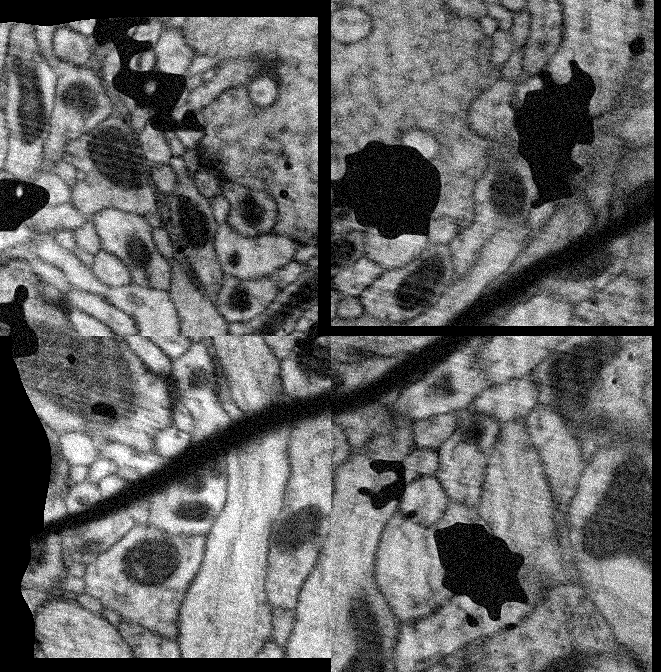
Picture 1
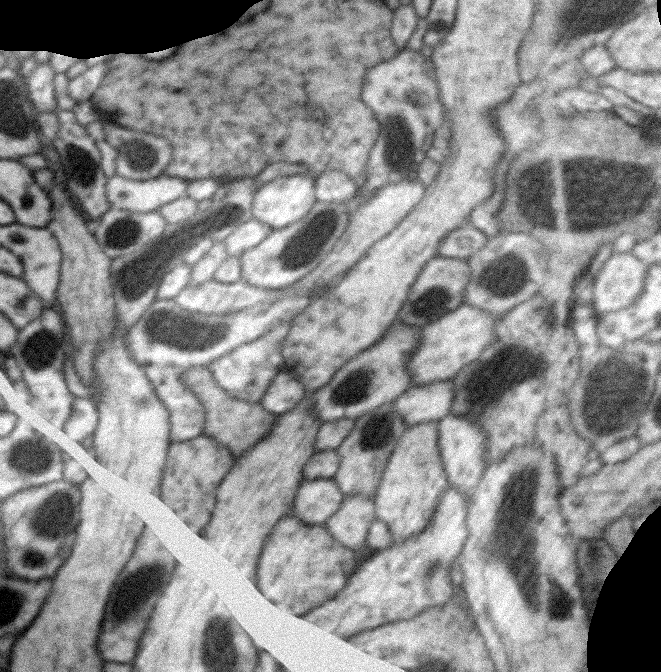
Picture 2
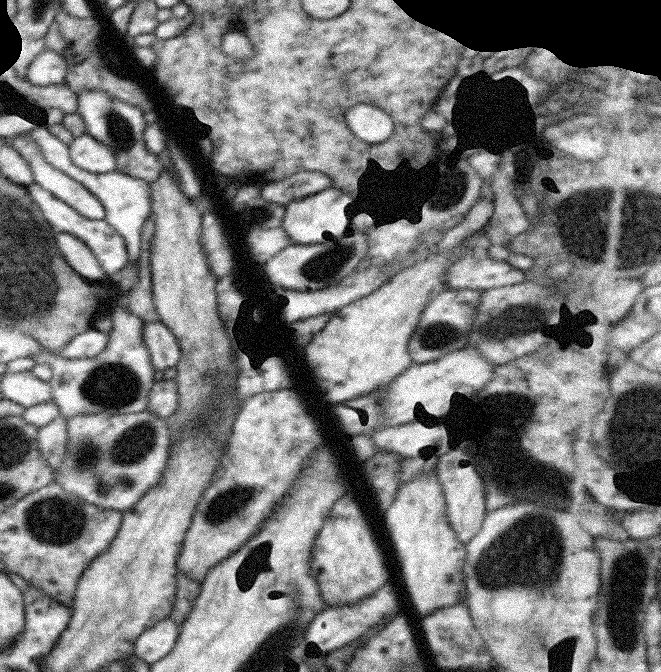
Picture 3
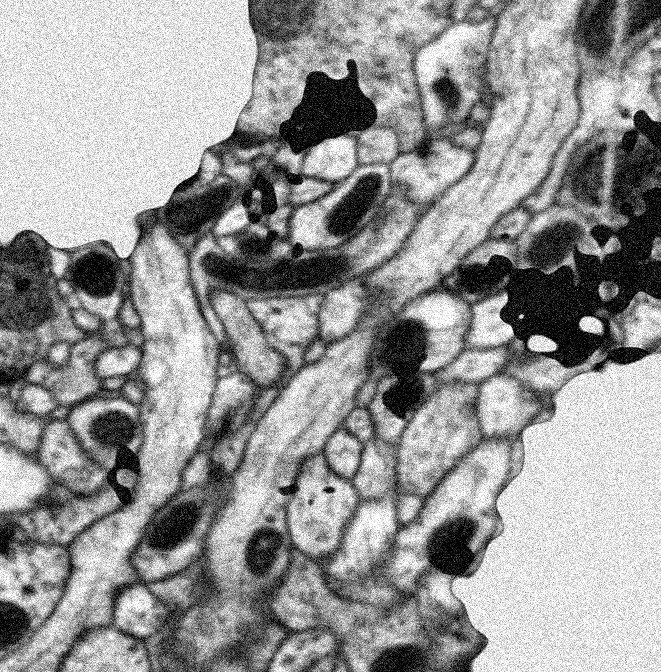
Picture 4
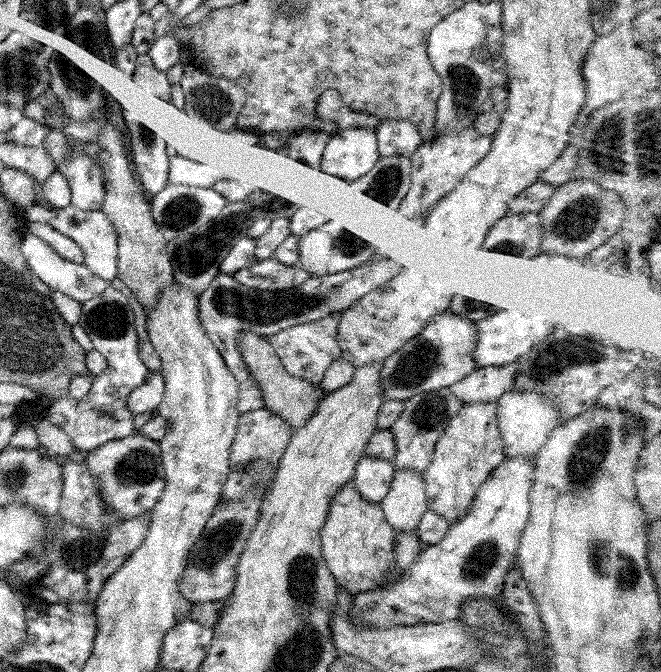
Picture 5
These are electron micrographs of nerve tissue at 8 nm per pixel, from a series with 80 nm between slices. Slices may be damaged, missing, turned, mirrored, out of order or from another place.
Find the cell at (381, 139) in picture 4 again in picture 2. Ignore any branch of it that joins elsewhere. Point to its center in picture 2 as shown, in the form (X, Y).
(333, 186)

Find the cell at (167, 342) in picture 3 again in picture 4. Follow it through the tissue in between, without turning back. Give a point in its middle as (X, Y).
(115, 362)

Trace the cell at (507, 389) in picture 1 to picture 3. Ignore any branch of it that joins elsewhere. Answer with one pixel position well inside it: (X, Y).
(431, 439)

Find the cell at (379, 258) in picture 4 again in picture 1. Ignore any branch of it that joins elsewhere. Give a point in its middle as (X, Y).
(327, 380)

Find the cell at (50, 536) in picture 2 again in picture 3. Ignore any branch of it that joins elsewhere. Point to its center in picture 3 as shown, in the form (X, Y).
(113, 459)

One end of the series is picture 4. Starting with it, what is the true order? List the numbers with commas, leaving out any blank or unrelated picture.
4, 5, 2, 1, 3

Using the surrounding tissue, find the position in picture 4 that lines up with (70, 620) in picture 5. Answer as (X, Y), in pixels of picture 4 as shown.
(36, 566)

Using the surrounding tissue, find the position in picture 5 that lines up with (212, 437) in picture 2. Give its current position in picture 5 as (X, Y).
(276, 411)

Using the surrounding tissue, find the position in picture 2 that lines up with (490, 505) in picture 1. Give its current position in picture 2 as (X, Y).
(386, 506)

